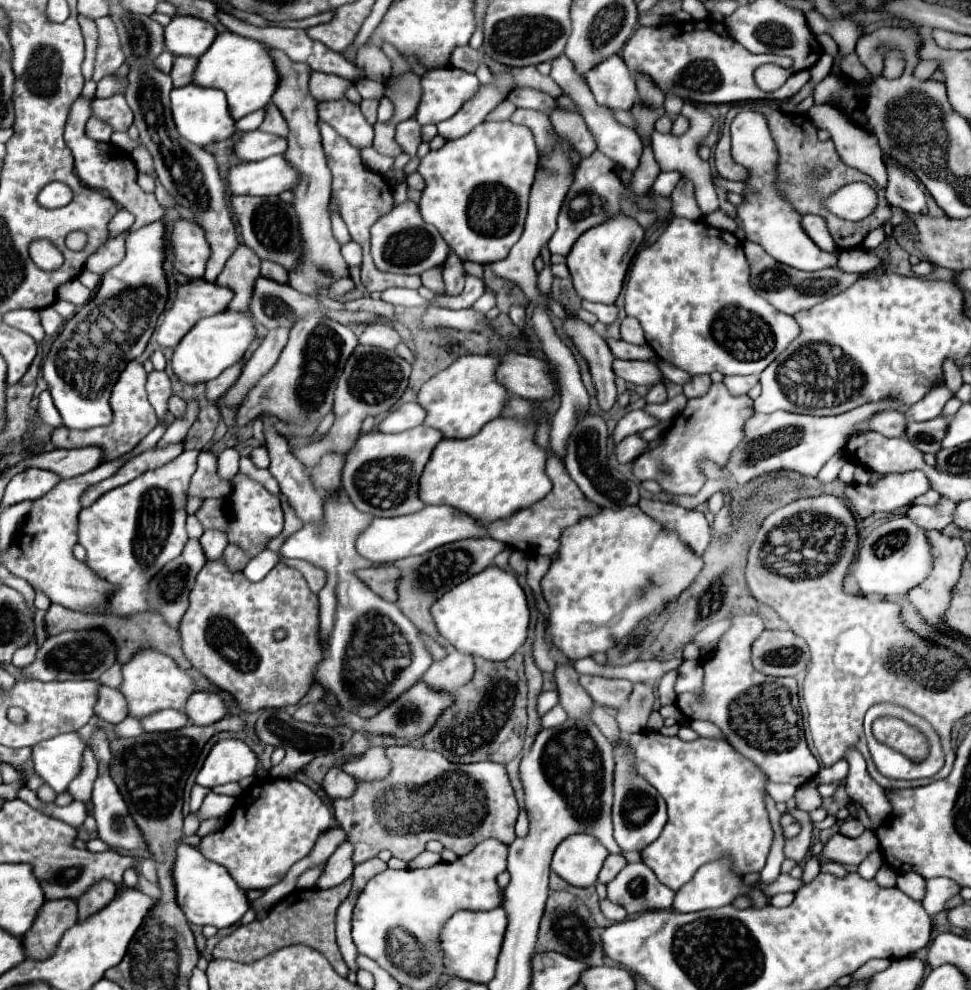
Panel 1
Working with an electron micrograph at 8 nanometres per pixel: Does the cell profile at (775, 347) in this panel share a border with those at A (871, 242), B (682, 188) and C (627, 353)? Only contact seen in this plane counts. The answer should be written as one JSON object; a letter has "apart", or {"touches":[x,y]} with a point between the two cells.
{"A":"apart","B":{"touches":[687,218]},"C":{"touches":[651,347]}}

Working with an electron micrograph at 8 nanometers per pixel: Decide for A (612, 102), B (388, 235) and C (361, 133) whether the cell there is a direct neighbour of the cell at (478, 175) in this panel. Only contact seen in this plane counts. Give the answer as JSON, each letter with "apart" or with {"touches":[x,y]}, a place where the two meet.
{"A":"apart","B":{"touches":[433,225]},"C":"apart"}

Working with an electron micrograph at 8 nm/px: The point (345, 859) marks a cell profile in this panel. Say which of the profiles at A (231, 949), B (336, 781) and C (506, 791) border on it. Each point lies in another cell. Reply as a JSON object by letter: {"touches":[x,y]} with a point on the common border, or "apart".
{"A":{"touches":[334,885]},"B":"apart","C":{"touches":[352,851]}}

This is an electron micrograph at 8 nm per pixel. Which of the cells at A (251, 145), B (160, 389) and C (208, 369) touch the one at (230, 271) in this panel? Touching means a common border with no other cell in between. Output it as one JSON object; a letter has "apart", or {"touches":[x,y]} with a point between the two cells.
{"A":"apart","B":"apart","C":{"touches":[237,311]}}

